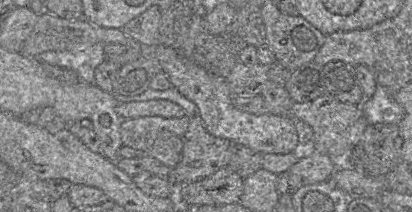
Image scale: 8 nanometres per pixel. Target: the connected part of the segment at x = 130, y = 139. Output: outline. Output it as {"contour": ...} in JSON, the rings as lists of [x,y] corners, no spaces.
{"contour":[[[185,115],[181,118],[147,116],[123,120],[120,128],[122,144],[143,152],[150,152],[158,135],[163,131],[183,137],[189,127],[190,119],[190,116]]]}

